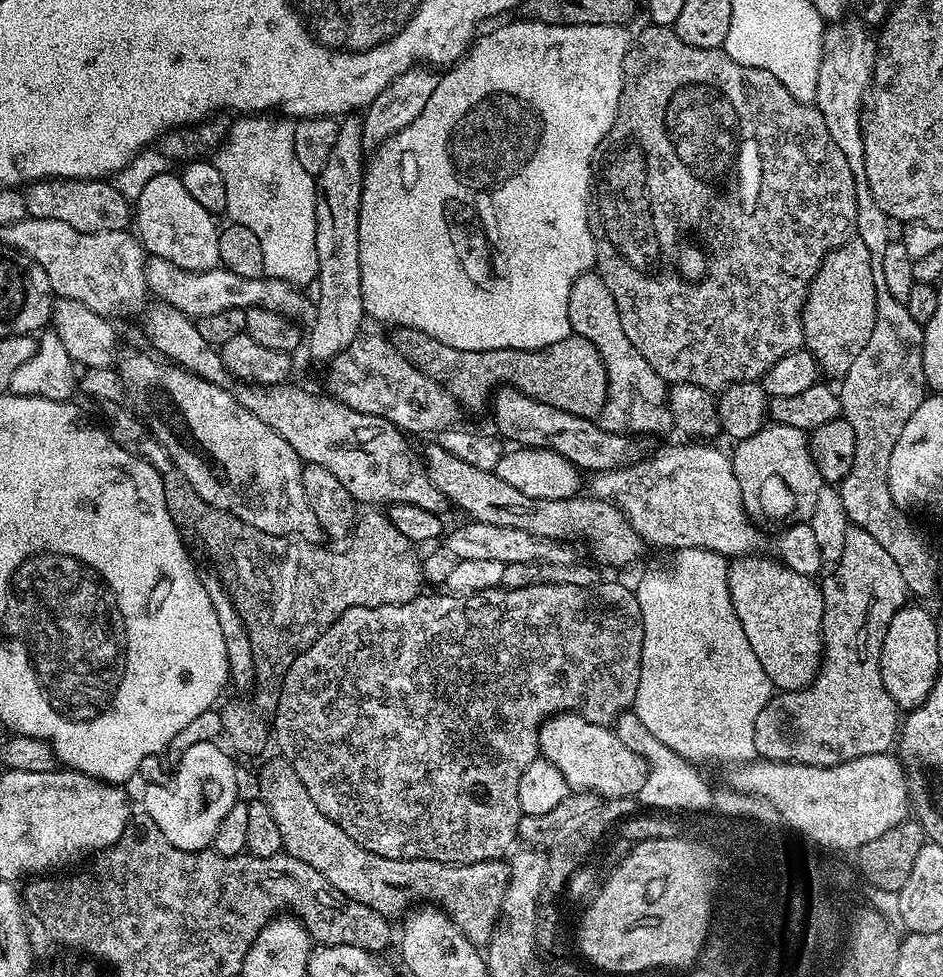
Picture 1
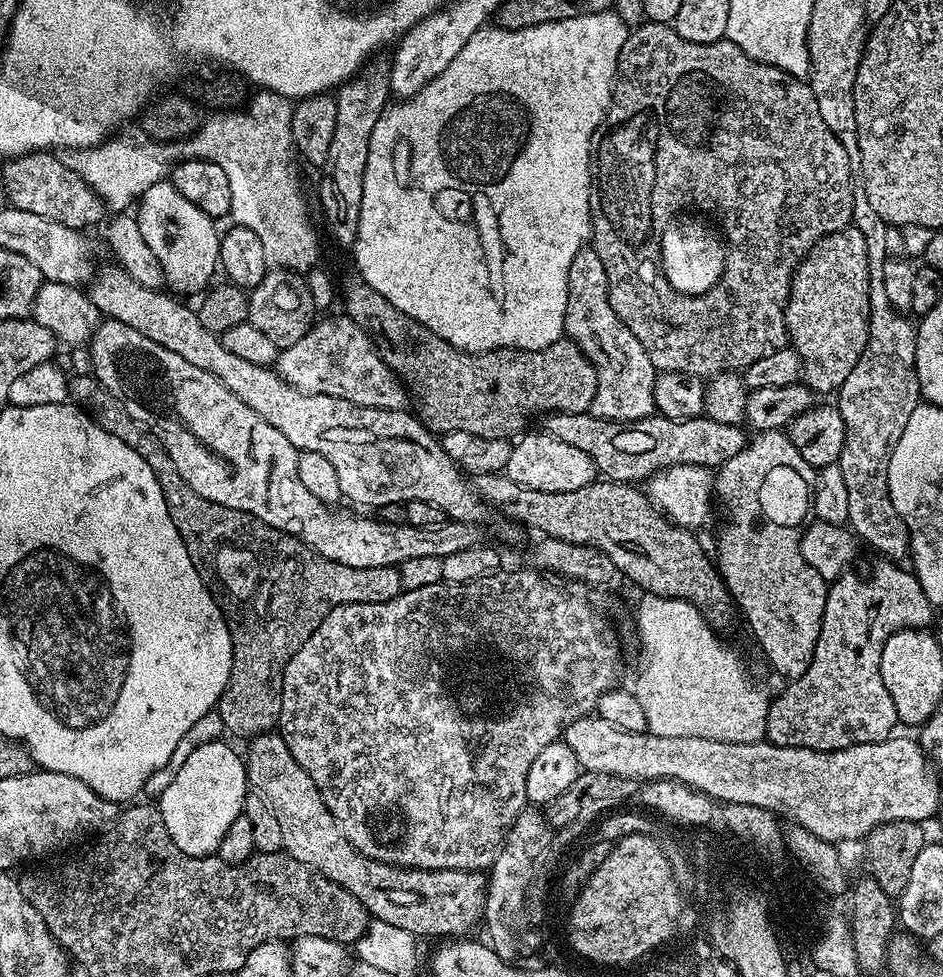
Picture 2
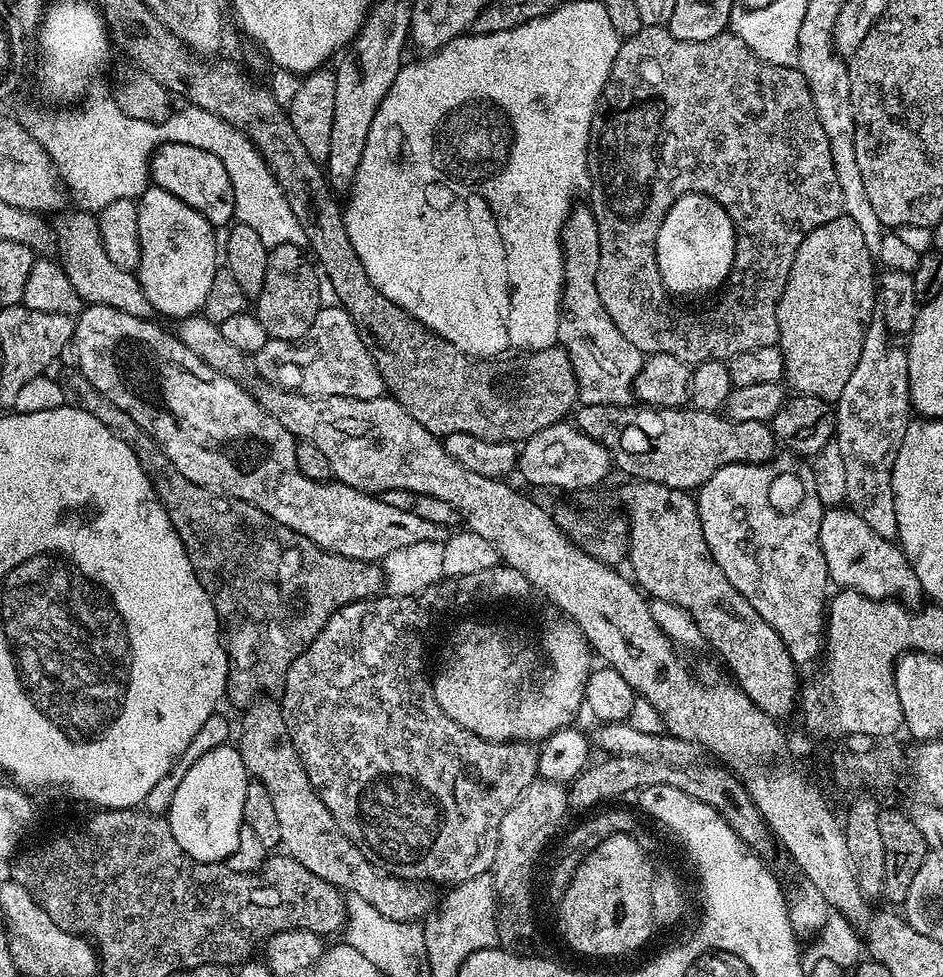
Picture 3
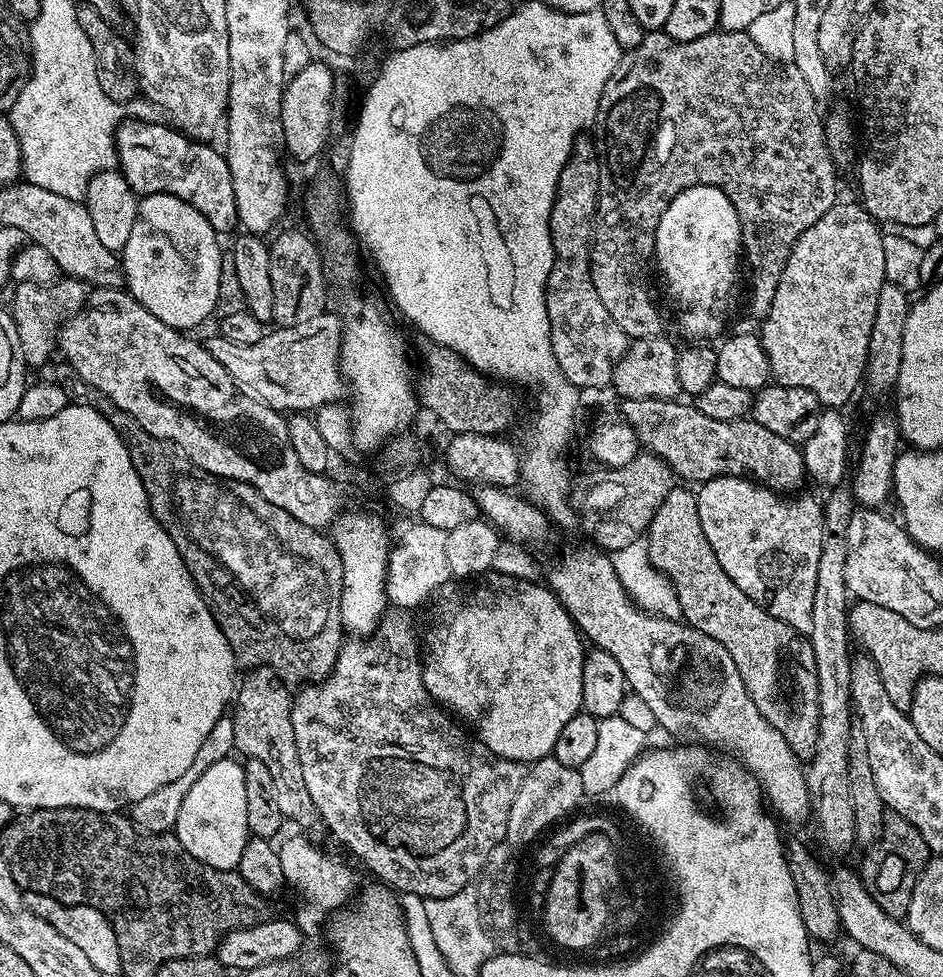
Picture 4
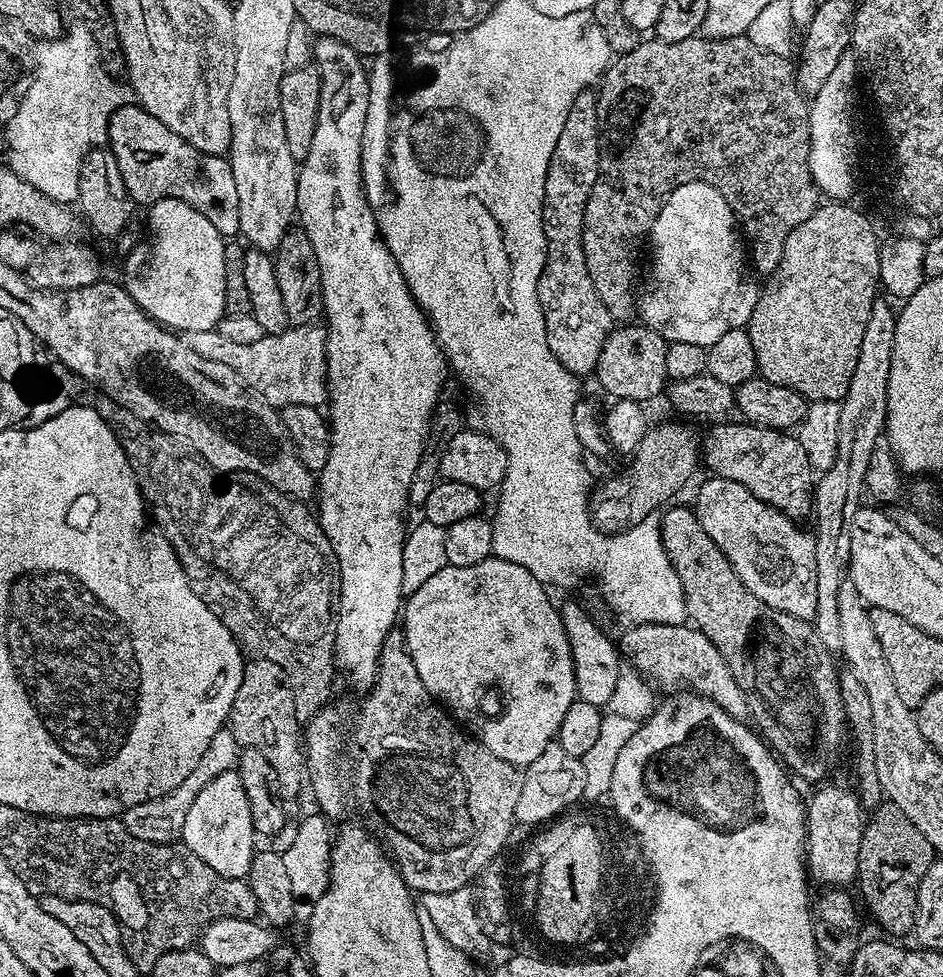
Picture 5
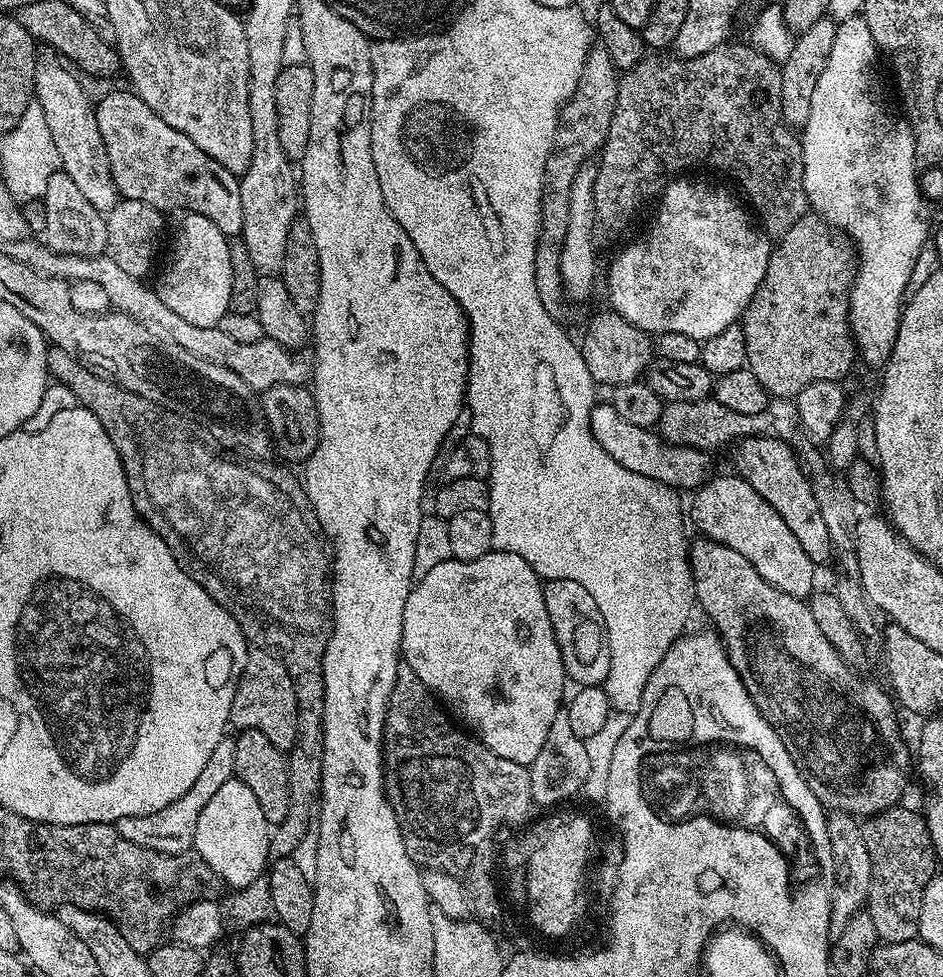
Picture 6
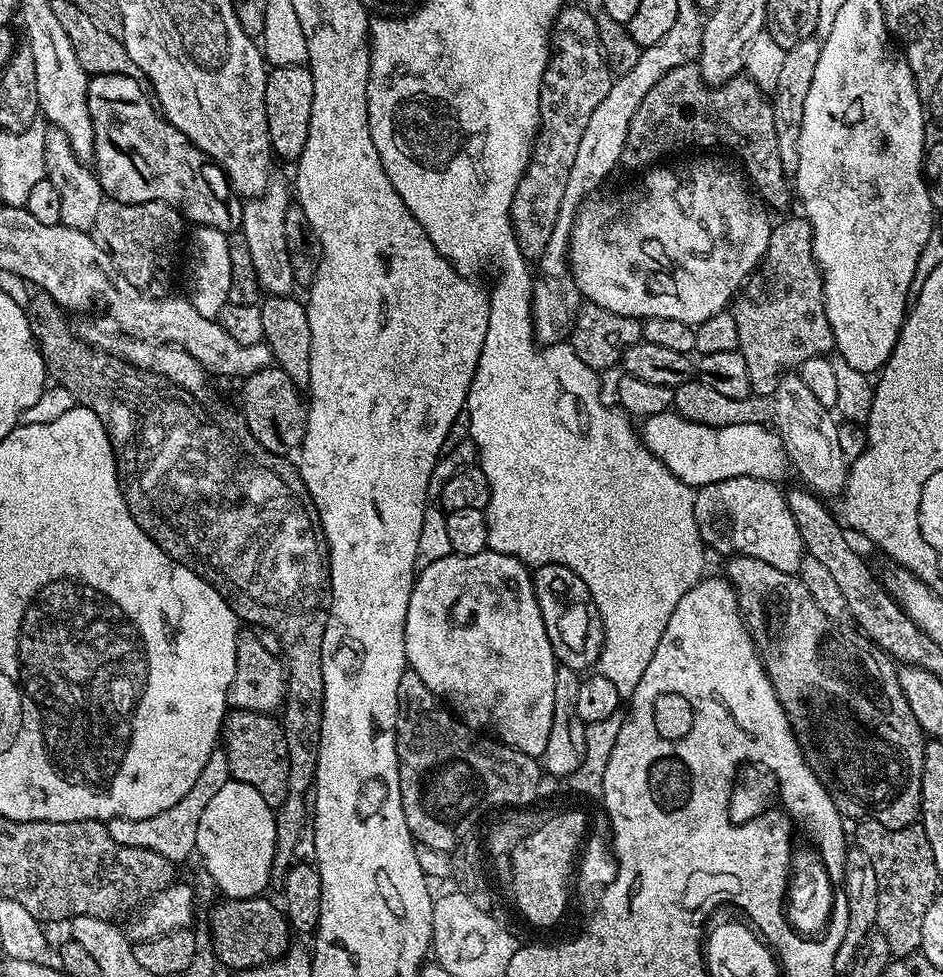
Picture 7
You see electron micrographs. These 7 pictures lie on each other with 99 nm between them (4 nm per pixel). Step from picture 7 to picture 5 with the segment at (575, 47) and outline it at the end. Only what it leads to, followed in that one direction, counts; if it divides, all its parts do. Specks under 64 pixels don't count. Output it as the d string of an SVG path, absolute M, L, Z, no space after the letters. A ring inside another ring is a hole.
M585 90L578 94L570 114L566 114L566 126L562 126L562 134L558 134L558 142L554 146L554 154L548 167L548 181L544 184L544 233L548 239L548 253L542 274L538 278L538 302L546 322L546 342L550 350L562 362L566 370L573 372L577 378L591 377L596 371L598 354L602 354L602 346L612 333L614 321L602 306L602 298L598 298L598 290L594 290L594 282L590 282L590 270L586 270L586 254L582 246L582 230L586 202L594 190L594 182L598 182L600 169L600 119L595 91Z

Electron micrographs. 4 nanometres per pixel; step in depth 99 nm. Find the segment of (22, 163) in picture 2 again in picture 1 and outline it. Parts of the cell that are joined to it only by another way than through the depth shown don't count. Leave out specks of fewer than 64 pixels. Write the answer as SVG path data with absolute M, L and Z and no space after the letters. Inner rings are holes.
M104 178L99 180L38 180L27 185L23 198L28 216L66 222L66 226L74 226L74 230L79 232L122 232L134 220L133 205L117 190L115 183Z

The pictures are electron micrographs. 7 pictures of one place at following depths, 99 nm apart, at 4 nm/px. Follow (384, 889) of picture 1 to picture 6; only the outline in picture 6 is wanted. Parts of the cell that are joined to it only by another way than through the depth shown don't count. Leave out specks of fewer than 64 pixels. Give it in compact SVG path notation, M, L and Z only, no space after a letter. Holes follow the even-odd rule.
M257 647L249 651L228 719L236 730L262 730L281 750L290 750L296 744L298 702L290 674L274 652Z

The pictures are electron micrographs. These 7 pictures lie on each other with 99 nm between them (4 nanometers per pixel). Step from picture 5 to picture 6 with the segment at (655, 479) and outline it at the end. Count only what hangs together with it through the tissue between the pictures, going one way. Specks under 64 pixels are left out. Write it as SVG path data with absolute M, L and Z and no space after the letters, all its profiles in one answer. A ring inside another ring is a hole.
M714 396L694 402L681 400L667 401L659 416L657 431L661 439L670 444L686 445L689 448L702 448L713 451L712 448L735 442L750 436L769 435L775 428L774 410L768 409L757 414L736 413L730 406L718 402Z

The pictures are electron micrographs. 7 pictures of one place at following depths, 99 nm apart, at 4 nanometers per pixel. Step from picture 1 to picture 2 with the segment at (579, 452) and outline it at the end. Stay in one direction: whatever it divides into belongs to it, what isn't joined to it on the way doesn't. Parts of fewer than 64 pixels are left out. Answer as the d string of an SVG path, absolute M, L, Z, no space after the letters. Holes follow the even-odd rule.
M553 412L542 424L543 431L554 438L578 446L582 454L590 454L601 477L617 482L647 481L657 472L674 466L698 466L715 470L725 464L734 454L744 449L745 429L738 424L714 422L707 416L693 420L671 420L653 414L633 420L627 426L620 422L605 422L587 412Z

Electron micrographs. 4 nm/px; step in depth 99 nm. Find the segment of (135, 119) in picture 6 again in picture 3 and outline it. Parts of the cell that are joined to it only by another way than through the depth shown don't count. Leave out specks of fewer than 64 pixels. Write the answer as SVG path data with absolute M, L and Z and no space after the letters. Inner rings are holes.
M161 143L152 154L150 180L155 187L174 194L174 198L186 202L186 206L198 210L198 214L202 214L213 229L220 230L220 227L223 229L233 223L236 215L234 186L230 186L226 166L222 166L214 154L185 144Z

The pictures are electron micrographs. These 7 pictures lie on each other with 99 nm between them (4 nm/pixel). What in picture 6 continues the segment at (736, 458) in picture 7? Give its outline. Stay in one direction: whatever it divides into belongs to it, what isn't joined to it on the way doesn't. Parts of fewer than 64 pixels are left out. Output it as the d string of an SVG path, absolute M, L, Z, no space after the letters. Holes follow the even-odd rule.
M597 402L592 405L590 430L598 446L602 446L602 450L606 450L606 454L610 454L614 462L618 462L626 470L634 470L634 474L649 476L658 482L670 485L671 488L695 490L705 483L709 475L708 458L710 456L707 451L702 448L670 444L661 439L651 428L634 426L626 422L626 418L622 418L618 410L614 410L611 402L604 402L604 404Z

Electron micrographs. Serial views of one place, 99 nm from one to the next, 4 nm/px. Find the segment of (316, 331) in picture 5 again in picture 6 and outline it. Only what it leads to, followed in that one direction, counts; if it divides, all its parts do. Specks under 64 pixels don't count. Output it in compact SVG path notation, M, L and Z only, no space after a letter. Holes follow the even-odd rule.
M36 238L15 240L14 243L7 245L6 251L8 255L18 258L18 262L26 262L26 266L30 266L35 272L40 272L44 276L56 276L59 280L69 282L85 280L88 284L97 284L108 295L108 300L112 303L109 305L115 311L125 312L126 315L133 316L137 322L142 326L146 326L156 336L174 342L174 346L182 346L182 350L190 350L190 354L194 354L206 362L214 362L226 370L234 370L234 374L238 374L238 378L242 378L242 382L246 382L246 386L250 386L253 392L257 394L263 394L270 386L304 384L309 379L310 364L305 357L303 360L300 354L293 354L289 349L278 346L278 342L267 338L258 342L233 342L228 335L222 334L222 330L218 326L215 328L194 326L191 322L186 322L180 315L174 314L174 310L170 310L170 306L166 306L166 302L162 302L162 298L157 294L155 287L148 285L147 288L143 279L126 274L126 270L120 269L107 254L100 256L66 256L62 253L52 252L44 242Z

